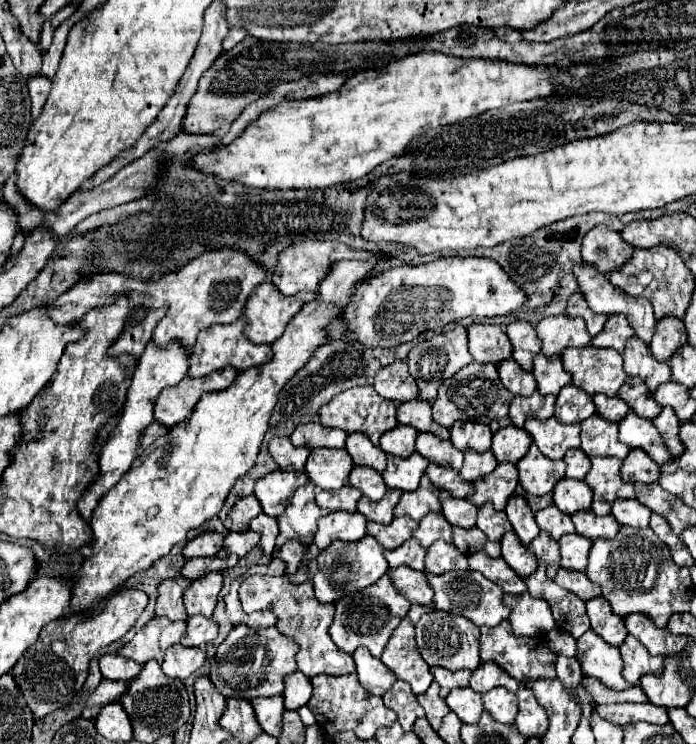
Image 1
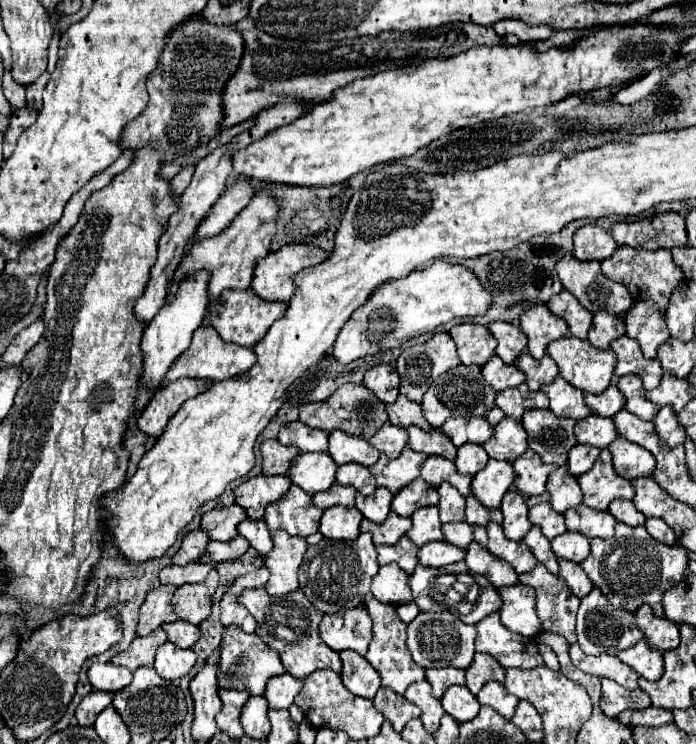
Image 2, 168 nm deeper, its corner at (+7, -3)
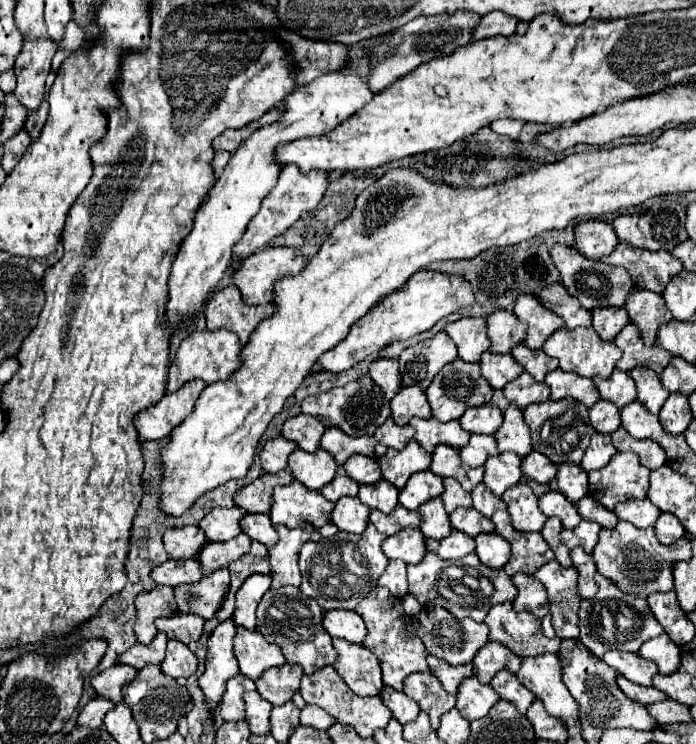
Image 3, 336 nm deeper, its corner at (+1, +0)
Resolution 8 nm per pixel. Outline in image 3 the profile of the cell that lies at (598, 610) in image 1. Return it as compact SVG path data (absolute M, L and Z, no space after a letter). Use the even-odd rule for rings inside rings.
M596 575L596 583L598 583L598 593L592 599L584 599L580 605L580 613L578 613L580 615L580 637L578 639L596 657L602 657L606 651L612 651L612 649L634 653L640 649L644 641L664 633L644 599L618 591L618 587L614 587L614 583L610 583L602 575Z

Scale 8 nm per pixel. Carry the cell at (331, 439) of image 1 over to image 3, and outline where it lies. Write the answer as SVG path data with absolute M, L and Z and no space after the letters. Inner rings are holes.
M296 415L284 421L282 435L286 439L292 439L300 449L304 451L318 451L320 449L320 439L324 435L326 427L318 419L310 419L308 415Z

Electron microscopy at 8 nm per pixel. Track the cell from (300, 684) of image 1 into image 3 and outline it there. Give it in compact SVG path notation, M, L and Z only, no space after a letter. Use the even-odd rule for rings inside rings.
M282 665L264 671L264 675L256 681L258 693L266 697L272 705L284 705L292 699L292 695L300 689L302 667L298 665Z

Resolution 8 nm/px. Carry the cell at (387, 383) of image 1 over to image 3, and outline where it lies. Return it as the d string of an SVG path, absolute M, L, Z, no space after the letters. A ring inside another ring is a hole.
M376 359L370 363L368 375L374 383L378 383L386 395L386 399L392 399L396 391L402 387L400 383L400 371L398 371L398 359Z

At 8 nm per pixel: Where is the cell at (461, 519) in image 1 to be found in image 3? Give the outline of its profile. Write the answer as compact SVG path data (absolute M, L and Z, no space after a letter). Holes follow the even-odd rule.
M446 479L446 481L444 481L444 493L442 493L440 497L442 497L442 501L444 501L446 513L450 513L450 511L454 511L454 509L458 509L458 507L464 507L464 509L472 507L470 493L464 491L456 479Z

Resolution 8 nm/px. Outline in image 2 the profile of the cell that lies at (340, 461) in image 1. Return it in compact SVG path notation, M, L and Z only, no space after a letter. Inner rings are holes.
M304 452L298 454L288 470L288 478L306 490L308 494L316 494L328 490L334 484L336 464L326 452Z

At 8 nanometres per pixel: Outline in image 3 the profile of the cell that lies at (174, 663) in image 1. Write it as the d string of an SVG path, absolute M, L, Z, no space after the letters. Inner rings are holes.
M172 639L172 641L168 641L166 659L162 661L160 667L162 667L164 675L170 675L174 679L190 677L198 667L198 659L184 643Z

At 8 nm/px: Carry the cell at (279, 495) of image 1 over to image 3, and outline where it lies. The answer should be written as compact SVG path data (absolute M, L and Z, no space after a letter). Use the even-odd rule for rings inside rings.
M280 471L276 475L262 473L256 481L242 487L234 495L234 503L248 513L268 513L270 505L272 505L274 487L276 485L288 485L292 479L294 477L292 477L290 471Z

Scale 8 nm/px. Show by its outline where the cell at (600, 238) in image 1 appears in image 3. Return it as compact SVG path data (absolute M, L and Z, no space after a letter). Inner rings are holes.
M582 221L574 227L576 235L576 249L580 255L600 261L602 257L610 255L618 245L618 237L610 223L604 221Z

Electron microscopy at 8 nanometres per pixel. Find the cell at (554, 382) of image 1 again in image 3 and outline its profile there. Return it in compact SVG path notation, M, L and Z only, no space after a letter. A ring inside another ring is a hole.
M518 343L512 347L510 355L536 379L544 381L546 373L558 369L558 359L548 357L544 351L530 351L524 343Z

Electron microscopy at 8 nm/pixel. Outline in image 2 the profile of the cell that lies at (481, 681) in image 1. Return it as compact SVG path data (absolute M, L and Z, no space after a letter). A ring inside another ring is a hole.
M476 654L472 664L466 668L466 686L472 694L478 694L488 680L504 682L504 674L506 670L500 664L496 664L496 660L490 654Z

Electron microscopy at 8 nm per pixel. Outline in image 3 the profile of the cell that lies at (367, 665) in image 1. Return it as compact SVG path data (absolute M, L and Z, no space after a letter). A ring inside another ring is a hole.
M332 639L332 645L338 651L334 669L344 679L344 683L362 697L380 695L384 683L376 655L366 647L352 645L344 639Z

